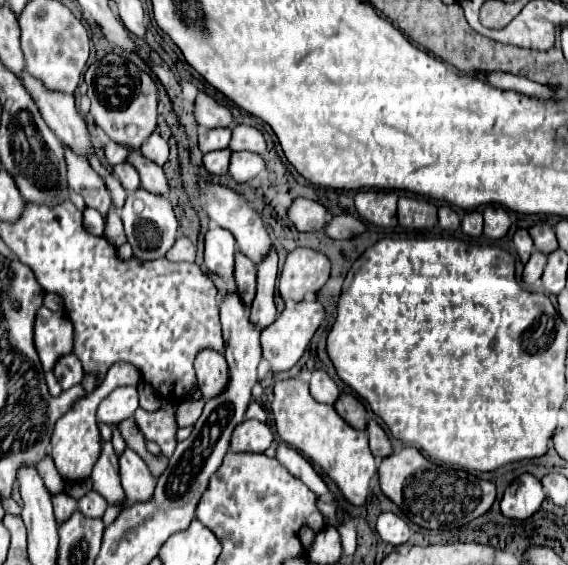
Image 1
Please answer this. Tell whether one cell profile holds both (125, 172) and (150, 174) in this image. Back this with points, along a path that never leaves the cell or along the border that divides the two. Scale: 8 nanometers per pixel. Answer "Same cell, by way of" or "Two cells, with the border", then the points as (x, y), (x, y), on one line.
Two cells, with the border (127, 160), (127, 163), (131, 163), (131, 165), (133, 165), (133, 167), (135, 167), (135, 169), (137, 169), (137, 171), (139, 172), (141, 188)

